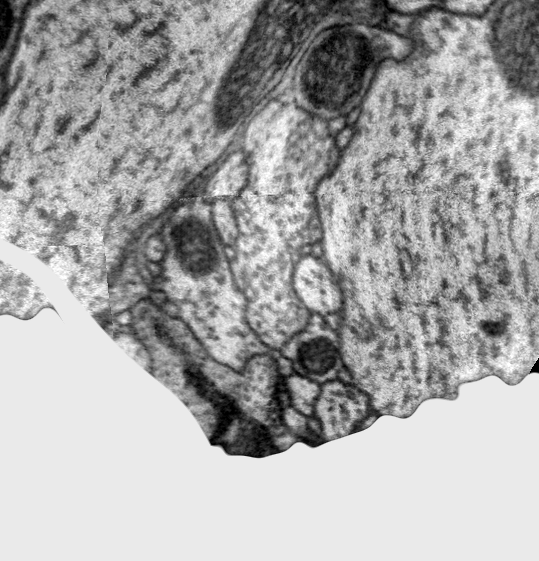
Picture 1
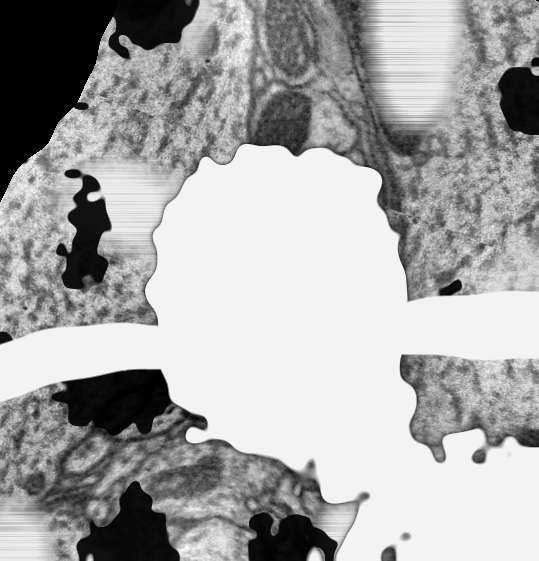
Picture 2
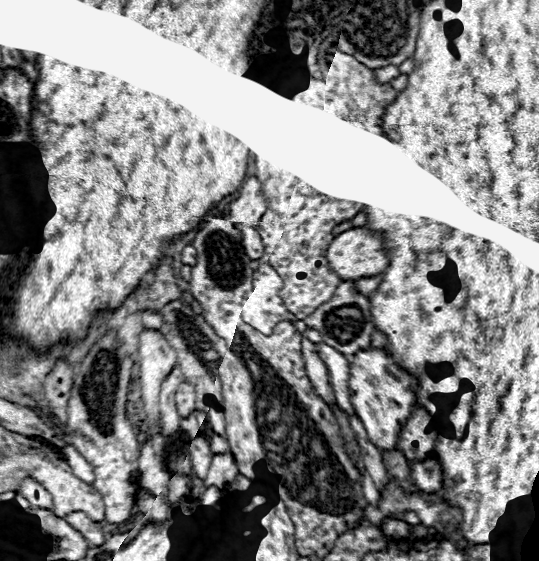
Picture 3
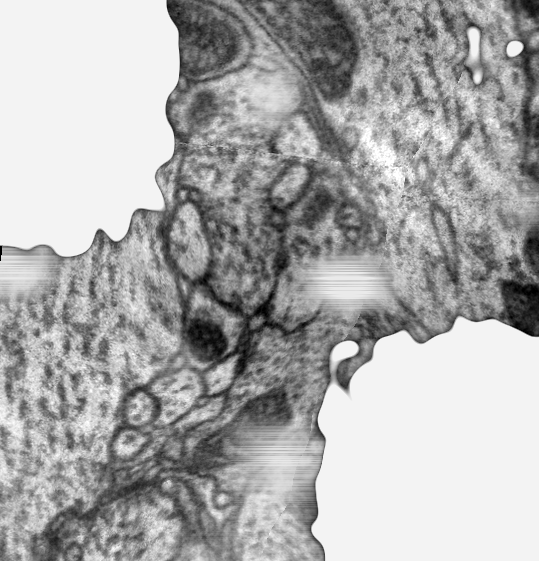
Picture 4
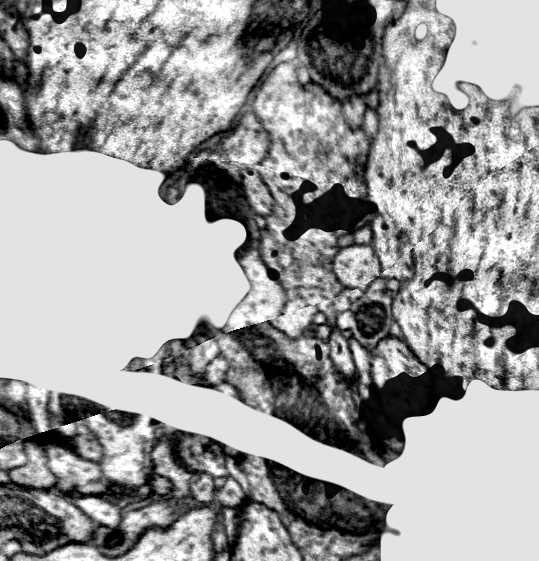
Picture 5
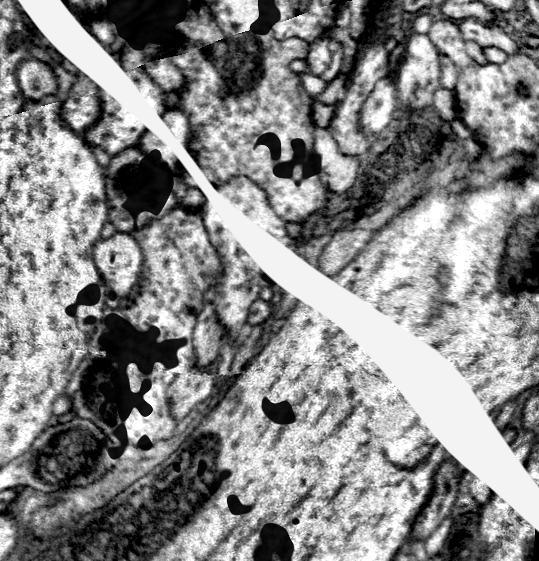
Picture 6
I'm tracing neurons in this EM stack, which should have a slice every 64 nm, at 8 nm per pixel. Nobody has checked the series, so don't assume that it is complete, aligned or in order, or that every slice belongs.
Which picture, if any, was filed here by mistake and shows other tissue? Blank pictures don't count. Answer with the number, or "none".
none

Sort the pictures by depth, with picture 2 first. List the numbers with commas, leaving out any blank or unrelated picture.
2, 6, 4, 1, 3, 5

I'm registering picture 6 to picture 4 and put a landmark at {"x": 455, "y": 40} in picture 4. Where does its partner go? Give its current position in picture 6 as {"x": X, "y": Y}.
{"x": 323, "y": 505}

